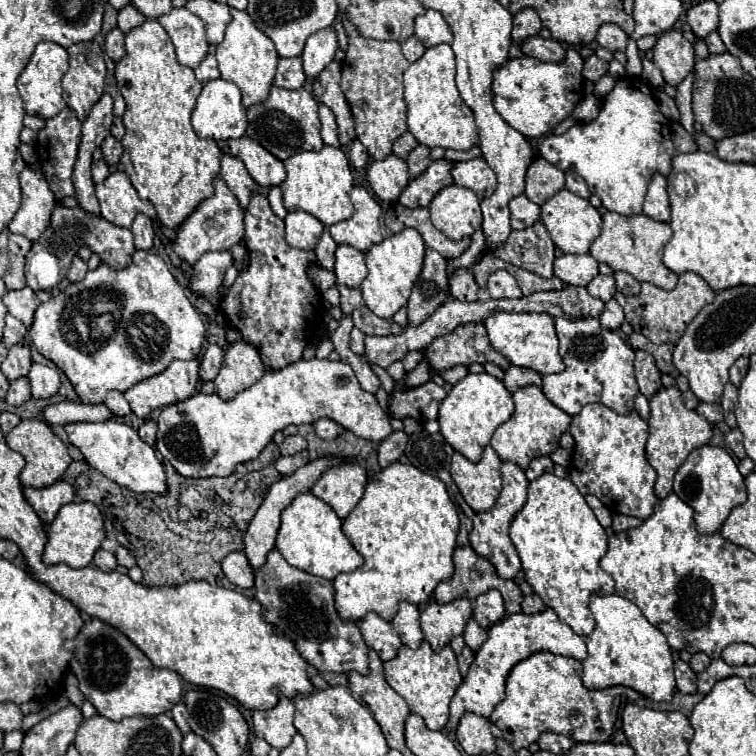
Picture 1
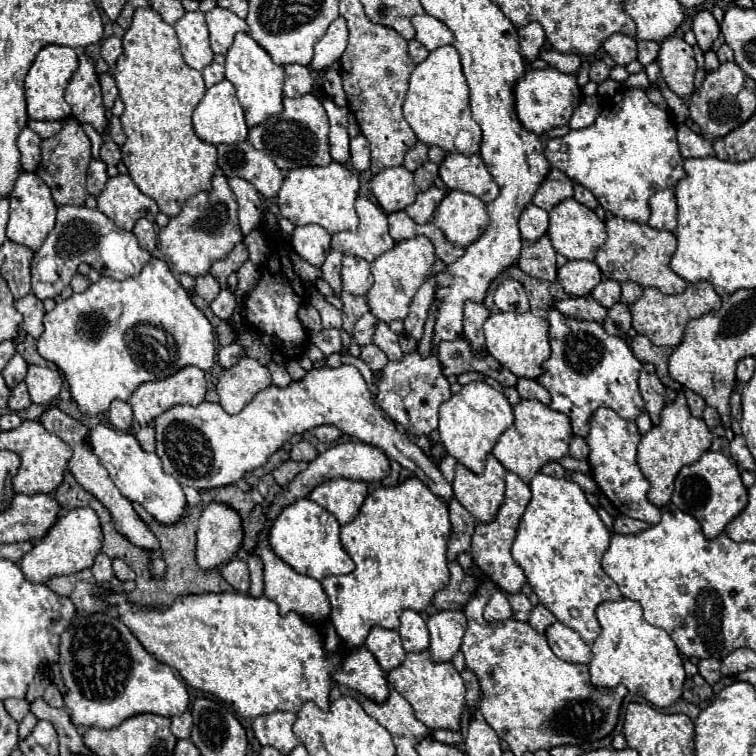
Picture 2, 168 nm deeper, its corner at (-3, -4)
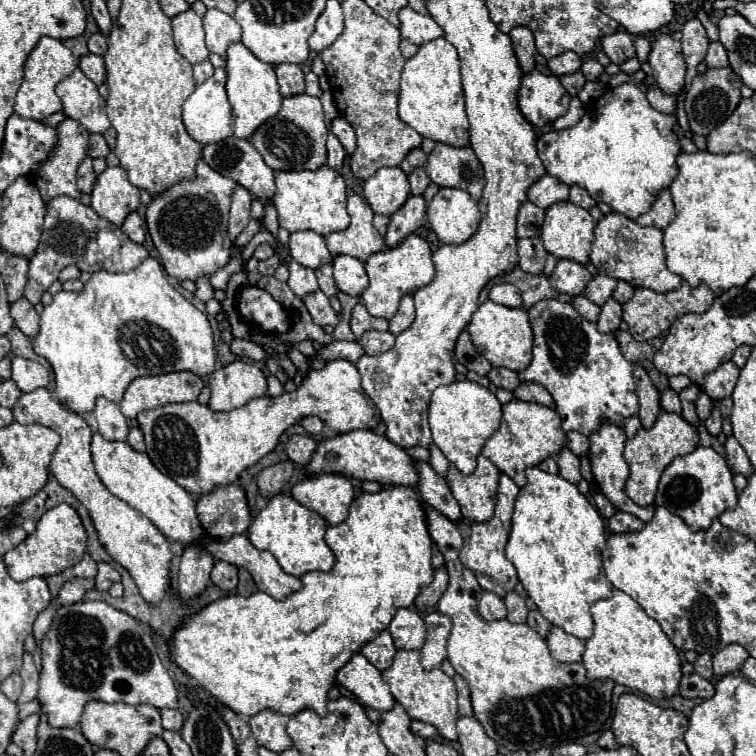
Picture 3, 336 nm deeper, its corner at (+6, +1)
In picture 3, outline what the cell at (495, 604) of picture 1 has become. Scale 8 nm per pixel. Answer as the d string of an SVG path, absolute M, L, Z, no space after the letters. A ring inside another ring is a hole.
M482 592L482 598L478 602L478 612L484 620L502 620L506 618L506 606L504 600L492 592Z

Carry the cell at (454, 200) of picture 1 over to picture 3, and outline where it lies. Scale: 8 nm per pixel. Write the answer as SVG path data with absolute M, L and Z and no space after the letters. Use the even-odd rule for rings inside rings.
M440 188L426 208L426 220L442 244L462 244L478 230L478 202L464 190Z

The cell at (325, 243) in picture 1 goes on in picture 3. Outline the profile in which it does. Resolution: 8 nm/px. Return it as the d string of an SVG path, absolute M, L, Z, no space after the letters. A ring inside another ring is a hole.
M324 264L316 270L316 276L318 276L318 284L320 284L320 290L332 298L338 294L338 288L334 284L334 278L332 278L332 264Z

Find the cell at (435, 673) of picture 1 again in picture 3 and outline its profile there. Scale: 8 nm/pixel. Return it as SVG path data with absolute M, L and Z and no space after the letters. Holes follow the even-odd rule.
M398 650L394 656L394 662L388 670L382 672L384 682L388 682L392 696L398 704L404 706L406 714L412 720L420 720L426 724L432 724L442 738L450 741L458 741L458 690L454 678L448 678L440 668L426 672L420 664L420 652L418 650Z

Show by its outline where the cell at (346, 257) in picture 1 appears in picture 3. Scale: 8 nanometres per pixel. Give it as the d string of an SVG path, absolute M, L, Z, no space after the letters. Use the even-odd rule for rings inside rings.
M336 256L334 258L334 280L336 286L350 296L360 296L368 286L368 276L364 264L352 256Z

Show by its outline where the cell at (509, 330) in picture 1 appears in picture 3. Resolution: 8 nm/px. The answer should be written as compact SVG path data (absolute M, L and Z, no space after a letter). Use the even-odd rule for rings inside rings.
M492 300L484 302L472 316L468 332L476 350L494 366L508 368L514 372L524 370L532 358L532 328L528 324L528 314L524 308L508 308Z

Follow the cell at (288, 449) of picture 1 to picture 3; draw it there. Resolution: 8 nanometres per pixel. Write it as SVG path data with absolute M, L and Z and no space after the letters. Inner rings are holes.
M290 436L286 444L286 454L290 456L290 460L302 466L310 462L314 450L316 450L316 442L310 436Z

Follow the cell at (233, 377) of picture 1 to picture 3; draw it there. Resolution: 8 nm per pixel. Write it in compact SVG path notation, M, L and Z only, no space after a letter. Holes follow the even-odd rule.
M232 362L212 372L208 382L212 390L208 406L214 412L230 412L268 394L264 372L248 362Z

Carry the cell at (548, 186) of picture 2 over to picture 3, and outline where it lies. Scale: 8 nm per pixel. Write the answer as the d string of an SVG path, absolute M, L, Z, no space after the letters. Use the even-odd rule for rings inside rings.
M546 174L540 180L536 180L528 190L528 200L534 202L540 208L548 208L552 204L568 200L568 186L560 182L558 178Z

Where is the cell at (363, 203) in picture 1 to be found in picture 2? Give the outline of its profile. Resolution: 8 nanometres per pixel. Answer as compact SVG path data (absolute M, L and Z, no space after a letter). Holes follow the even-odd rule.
M357 197L355 209L359 215L359 227L355 231L335 233L331 239L331 247L341 253L363 257L371 263L395 245L389 235L387 213L379 205L371 203L367 197Z

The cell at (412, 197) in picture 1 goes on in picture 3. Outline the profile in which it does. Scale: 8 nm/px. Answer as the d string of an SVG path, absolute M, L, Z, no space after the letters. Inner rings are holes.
M410 196L406 204L390 216L386 244L388 248L398 246L408 234L426 224L426 202L422 196Z

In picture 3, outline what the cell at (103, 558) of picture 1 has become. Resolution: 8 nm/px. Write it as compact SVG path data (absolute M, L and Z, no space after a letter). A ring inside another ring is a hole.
M84 554L82 560L72 570L74 570L74 576L78 576L78 578L94 578L96 576L96 562L90 558L90 554Z

